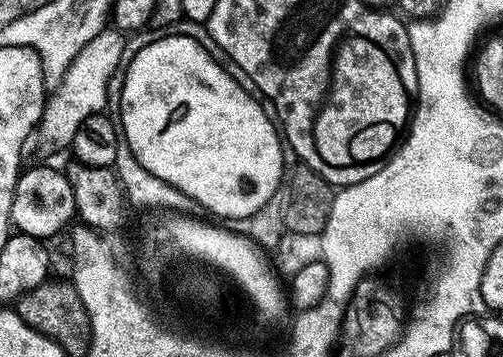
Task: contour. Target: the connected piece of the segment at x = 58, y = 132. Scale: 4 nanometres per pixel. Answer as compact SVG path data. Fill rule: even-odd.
M107 28L101 30L80 52L66 69L62 78L57 79L58 86L49 91L42 119L38 121L36 137L32 147L39 154L39 159L46 160L49 154L58 154L61 150L71 149L74 137L80 124L93 114L101 114L108 105L108 80L112 80L112 72L116 72L116 64L120 64L120 55L124 53L127 35L121 30Z

